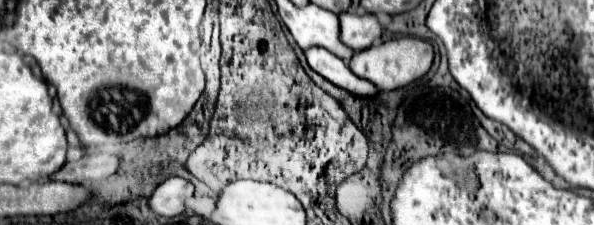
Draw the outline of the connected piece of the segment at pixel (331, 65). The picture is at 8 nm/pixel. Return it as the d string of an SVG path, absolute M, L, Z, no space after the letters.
M318 46L306 48L304 56L314 72L324 76L332 84L336 84L348 92L354 92L356 96L374 96L378 92L378 88L372 82L352 74L352 70L348 68L348 64L342 58L334 56L332 52L328 52L324 48L318 48Z

